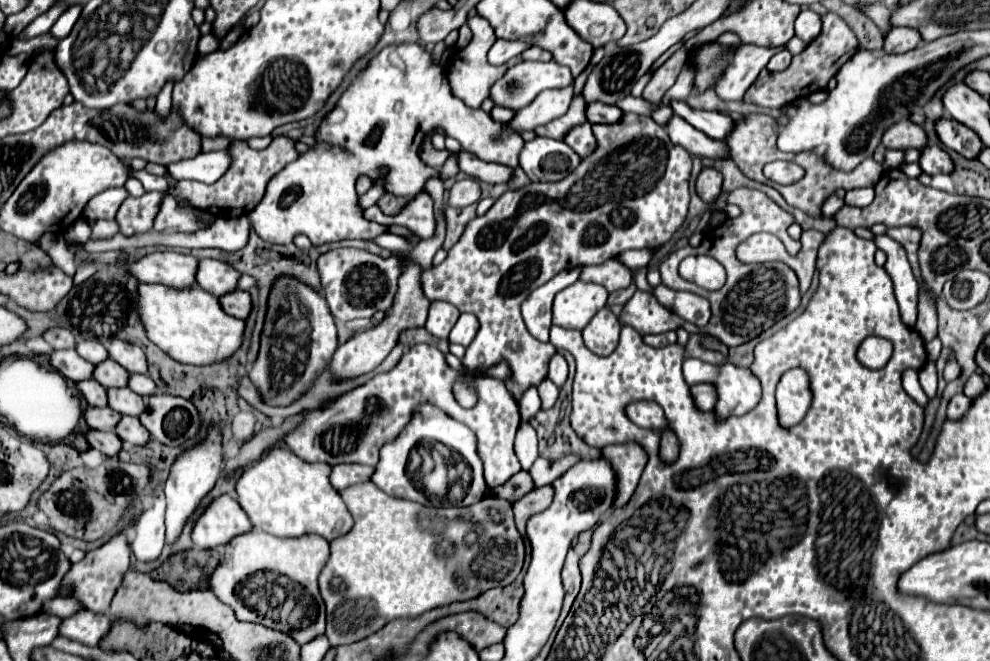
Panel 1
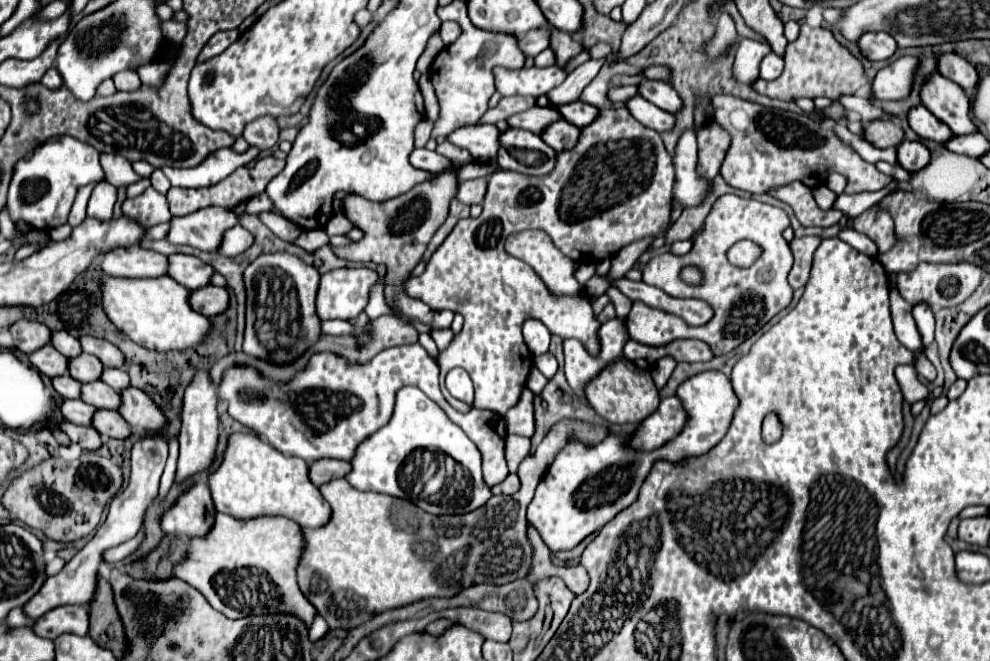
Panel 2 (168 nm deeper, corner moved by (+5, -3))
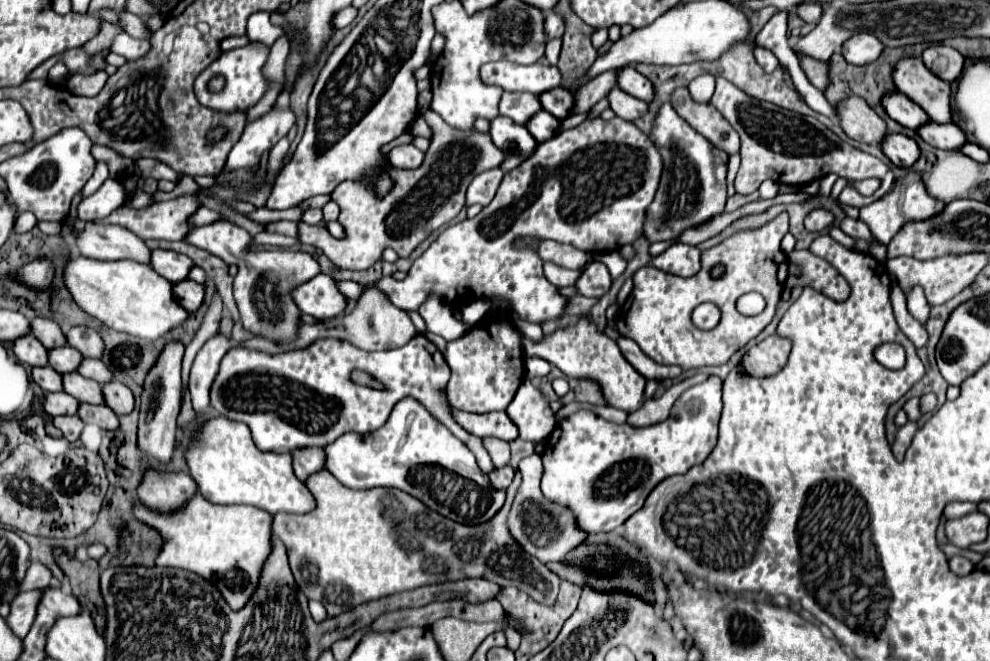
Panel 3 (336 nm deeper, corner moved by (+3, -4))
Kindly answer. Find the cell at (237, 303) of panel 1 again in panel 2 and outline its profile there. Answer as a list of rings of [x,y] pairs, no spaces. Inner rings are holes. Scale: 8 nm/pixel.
[[[207,285],[203,289],[191,291],[191,305],[197,313],[203,313],[207,317],[215,317],[215,315],[225,313],[229,309],[229,293],[225,287]]]

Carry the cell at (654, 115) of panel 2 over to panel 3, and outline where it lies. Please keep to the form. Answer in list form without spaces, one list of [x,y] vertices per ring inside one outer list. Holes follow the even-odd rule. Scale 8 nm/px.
[[[611,88],[609,94],[607,94],[607,100],[609,100],[609,108],[623,120],[635,120],[639,118],[645,110],[647,110],[647,102],[639,100],[639,98],[633,98],[631,94],[625,94],[623,90],[619,88]]]

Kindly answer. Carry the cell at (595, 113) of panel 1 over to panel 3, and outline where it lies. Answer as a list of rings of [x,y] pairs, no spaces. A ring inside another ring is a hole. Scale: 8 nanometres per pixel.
[[[561,86],[547,90],[545,94],[539,94],[537,98],[539,98],[543,110],[553,114],[555,118],[563,120],[569,116],[569,110],[573,110],[573,94]]]

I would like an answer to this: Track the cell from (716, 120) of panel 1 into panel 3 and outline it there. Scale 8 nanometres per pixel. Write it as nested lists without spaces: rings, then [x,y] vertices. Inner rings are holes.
[[[625,66],[625,68],[617,70],[617,86],[623,92],[627,92],[639,100],[645,100],[645,102],[653,100],[651,82],[645,80],[633,66]]]

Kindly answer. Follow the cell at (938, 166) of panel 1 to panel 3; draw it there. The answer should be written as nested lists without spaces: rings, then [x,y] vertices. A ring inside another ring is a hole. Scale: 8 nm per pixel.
[[[887,134],[881,142],[881,150],[895,166],[901,168],[911,168],[919,154],[917,142],[905,134]]]

